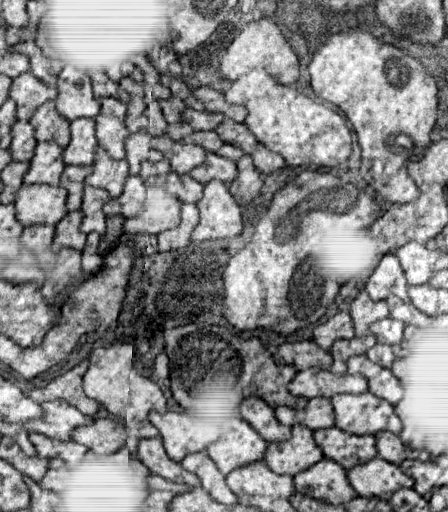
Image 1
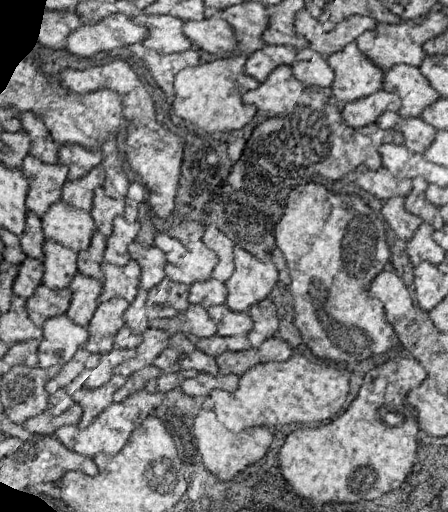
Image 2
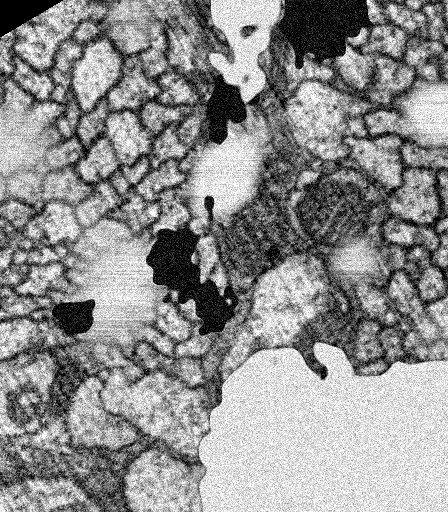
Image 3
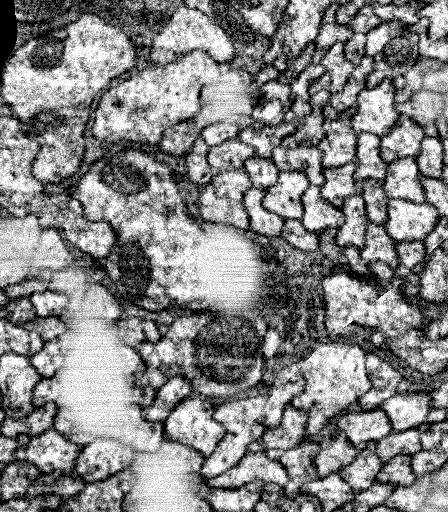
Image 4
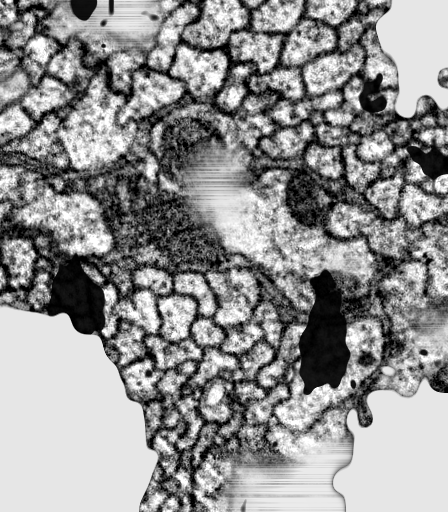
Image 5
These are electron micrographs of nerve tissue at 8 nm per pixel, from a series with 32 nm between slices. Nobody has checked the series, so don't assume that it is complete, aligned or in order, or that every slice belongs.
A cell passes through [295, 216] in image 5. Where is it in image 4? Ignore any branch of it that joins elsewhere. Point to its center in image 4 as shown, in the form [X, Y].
[162, 259]

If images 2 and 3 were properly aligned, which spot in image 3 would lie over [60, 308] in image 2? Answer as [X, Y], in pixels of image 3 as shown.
[72, 200]

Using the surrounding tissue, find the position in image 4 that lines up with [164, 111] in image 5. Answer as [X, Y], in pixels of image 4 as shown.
[240, 397]

